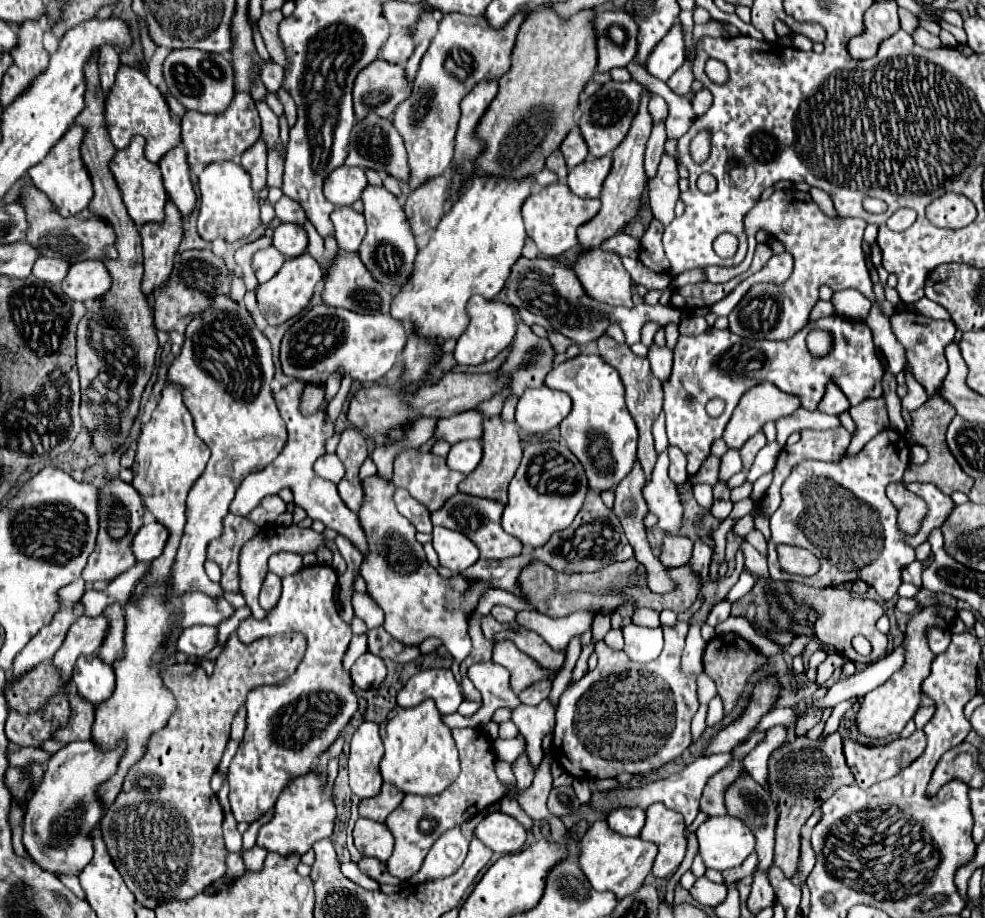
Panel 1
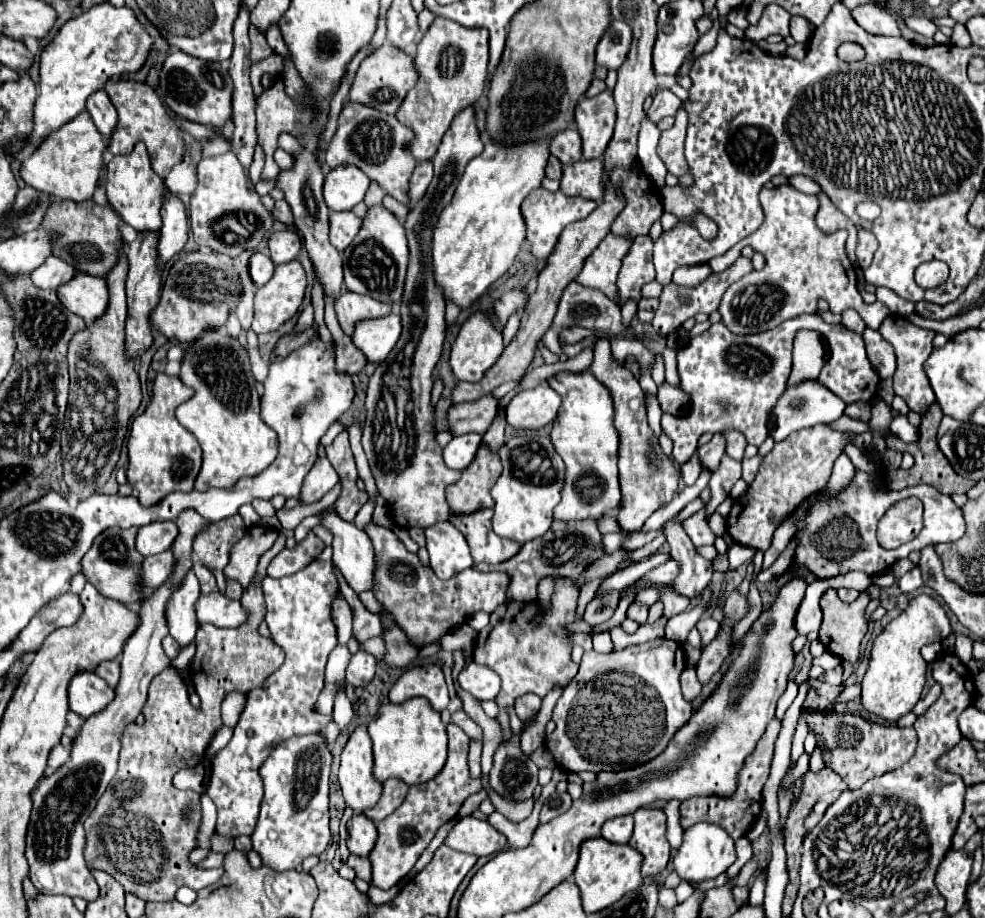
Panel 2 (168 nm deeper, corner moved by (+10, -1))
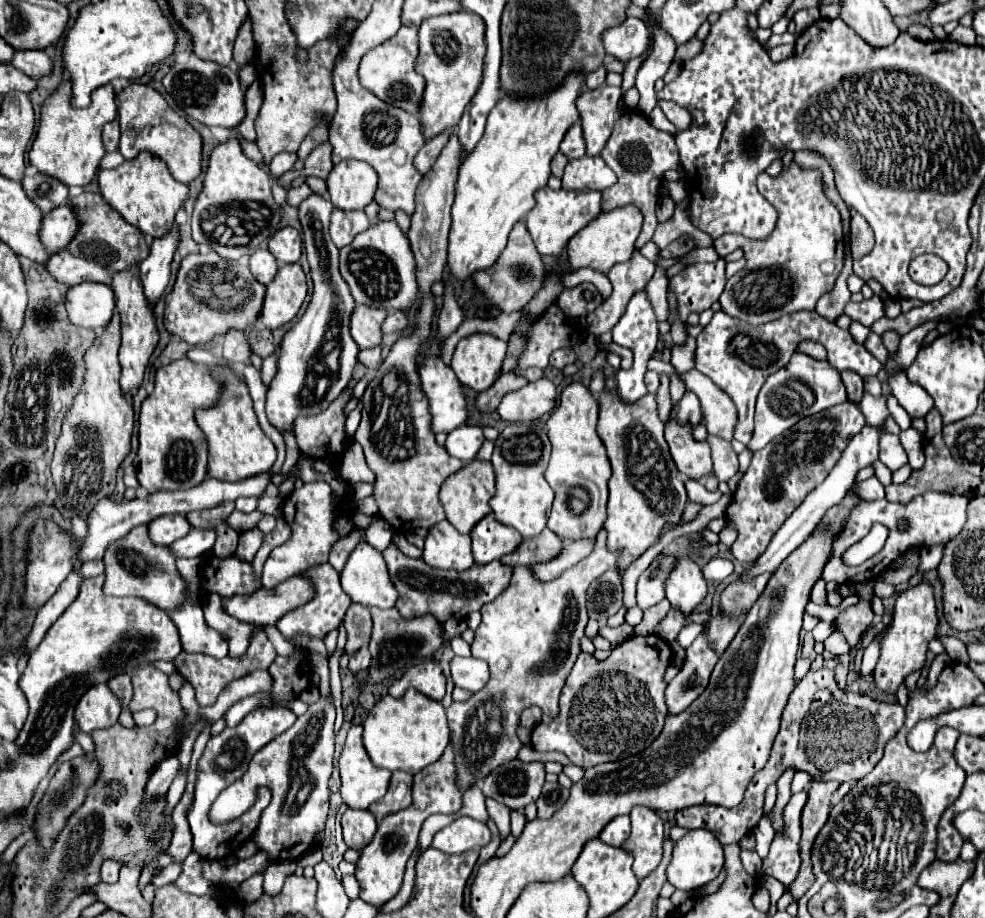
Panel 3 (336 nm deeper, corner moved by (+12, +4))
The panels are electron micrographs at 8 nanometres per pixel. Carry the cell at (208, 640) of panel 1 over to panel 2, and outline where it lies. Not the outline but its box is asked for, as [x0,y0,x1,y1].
[166,569,200,647]

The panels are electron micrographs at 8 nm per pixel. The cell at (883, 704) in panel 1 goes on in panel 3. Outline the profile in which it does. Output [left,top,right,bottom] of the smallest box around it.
[872,584,938,694]

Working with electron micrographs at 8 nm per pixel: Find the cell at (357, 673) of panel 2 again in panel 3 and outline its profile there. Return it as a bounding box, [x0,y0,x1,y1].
[348,646,372,674]

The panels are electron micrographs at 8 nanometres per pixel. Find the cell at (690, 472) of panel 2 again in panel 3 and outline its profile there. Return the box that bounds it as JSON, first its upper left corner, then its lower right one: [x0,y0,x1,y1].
[686,480,722,506]

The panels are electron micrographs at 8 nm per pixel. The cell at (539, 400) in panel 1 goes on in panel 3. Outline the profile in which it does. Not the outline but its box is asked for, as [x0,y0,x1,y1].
[498,378,556,422]

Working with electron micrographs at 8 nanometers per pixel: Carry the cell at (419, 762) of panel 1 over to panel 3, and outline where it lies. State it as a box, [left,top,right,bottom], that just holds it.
[364,688,450,774]

